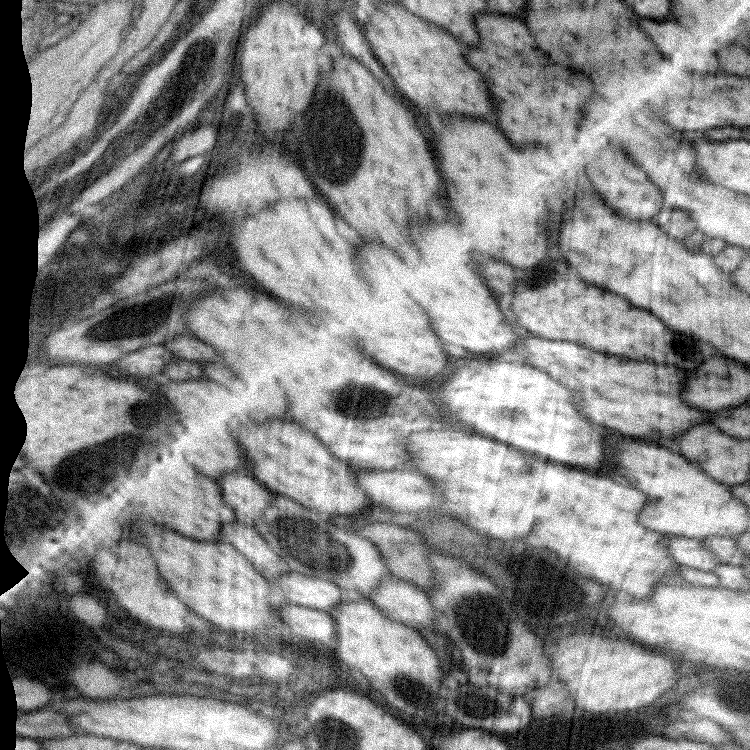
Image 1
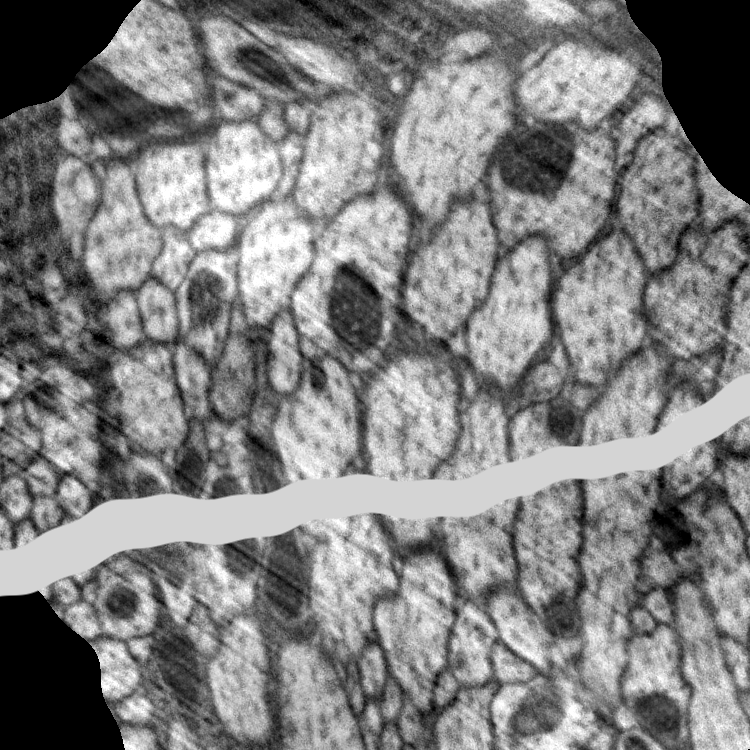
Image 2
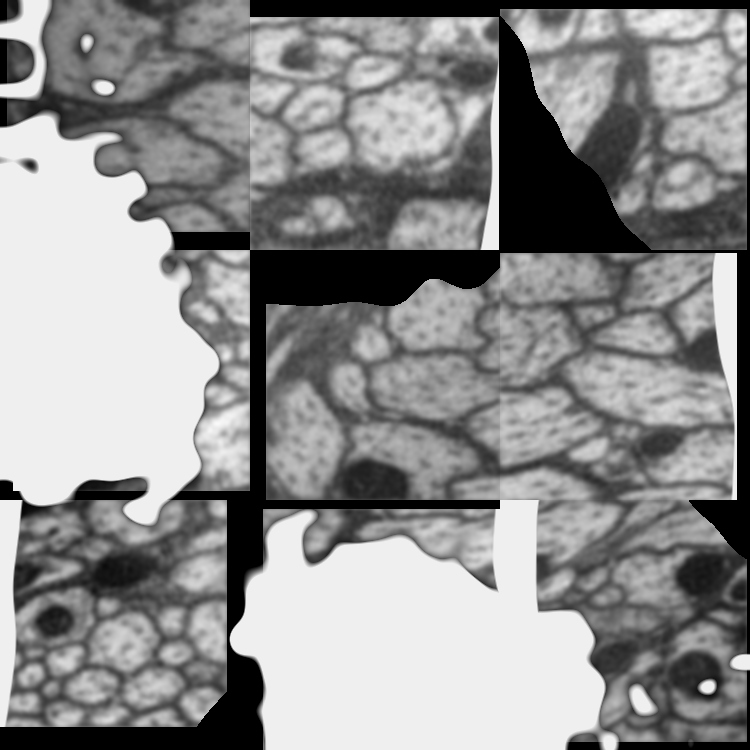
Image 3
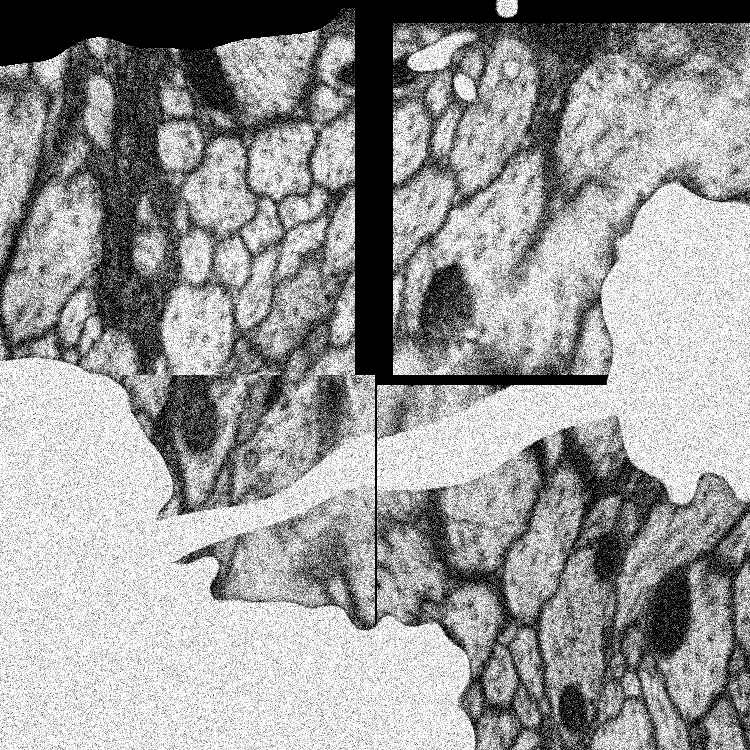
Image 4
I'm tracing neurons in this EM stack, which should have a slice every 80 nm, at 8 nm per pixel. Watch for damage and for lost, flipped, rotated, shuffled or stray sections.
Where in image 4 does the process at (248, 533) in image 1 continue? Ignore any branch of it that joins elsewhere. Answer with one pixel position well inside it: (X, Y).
(263, 230)

